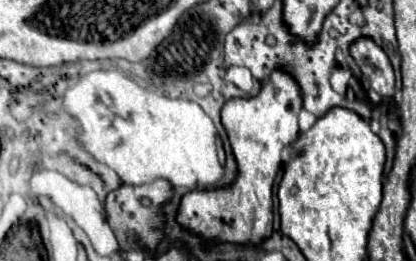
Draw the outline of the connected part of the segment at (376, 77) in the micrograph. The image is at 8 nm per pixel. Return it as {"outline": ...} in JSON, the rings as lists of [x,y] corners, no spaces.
{"outline":[[[361,37],[351,43],[349,53],[363,71],[363,75],[369,79],[371,89],[375,89],[379,95],[393,97],[395,75],[385,51],[377,43],[373,43],[373,39]]]}

